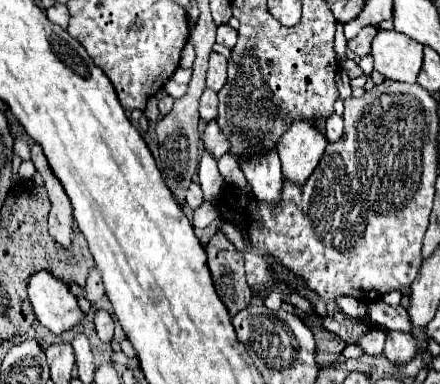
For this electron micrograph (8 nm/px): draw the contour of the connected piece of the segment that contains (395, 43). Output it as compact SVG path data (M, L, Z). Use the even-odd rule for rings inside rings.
M380 30L372 40L374 70L386 80L416 82L422 66L424 46L416 40L408 40L406 34L396 30Z

